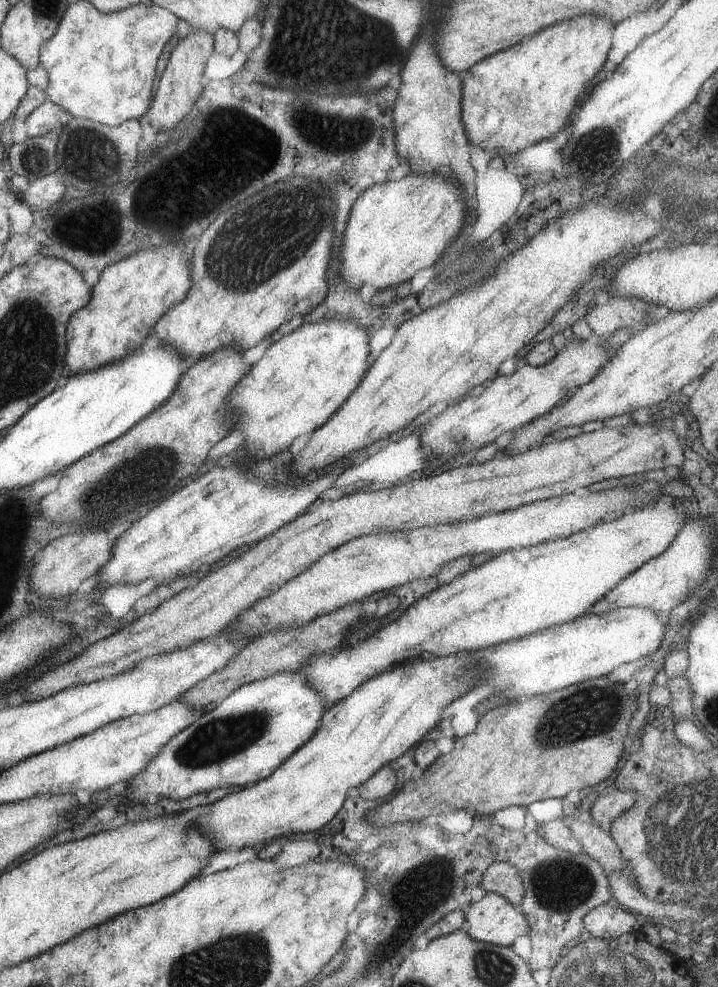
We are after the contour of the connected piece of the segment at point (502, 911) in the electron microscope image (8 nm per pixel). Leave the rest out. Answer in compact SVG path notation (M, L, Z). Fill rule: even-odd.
M486 893L477 902L469 902L467 907L464 920L469 923L469 929L466 933L472 939L510 947L518 936L528 934L527 919L498 894Z

